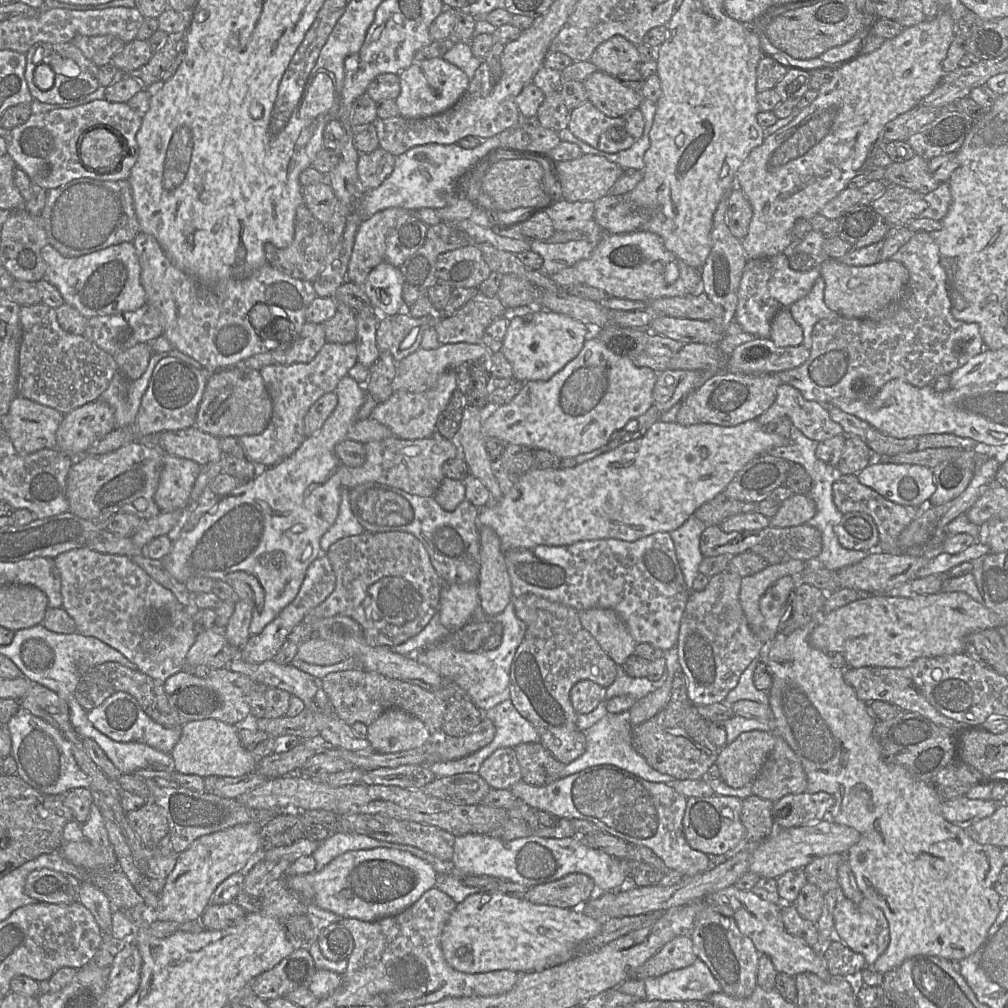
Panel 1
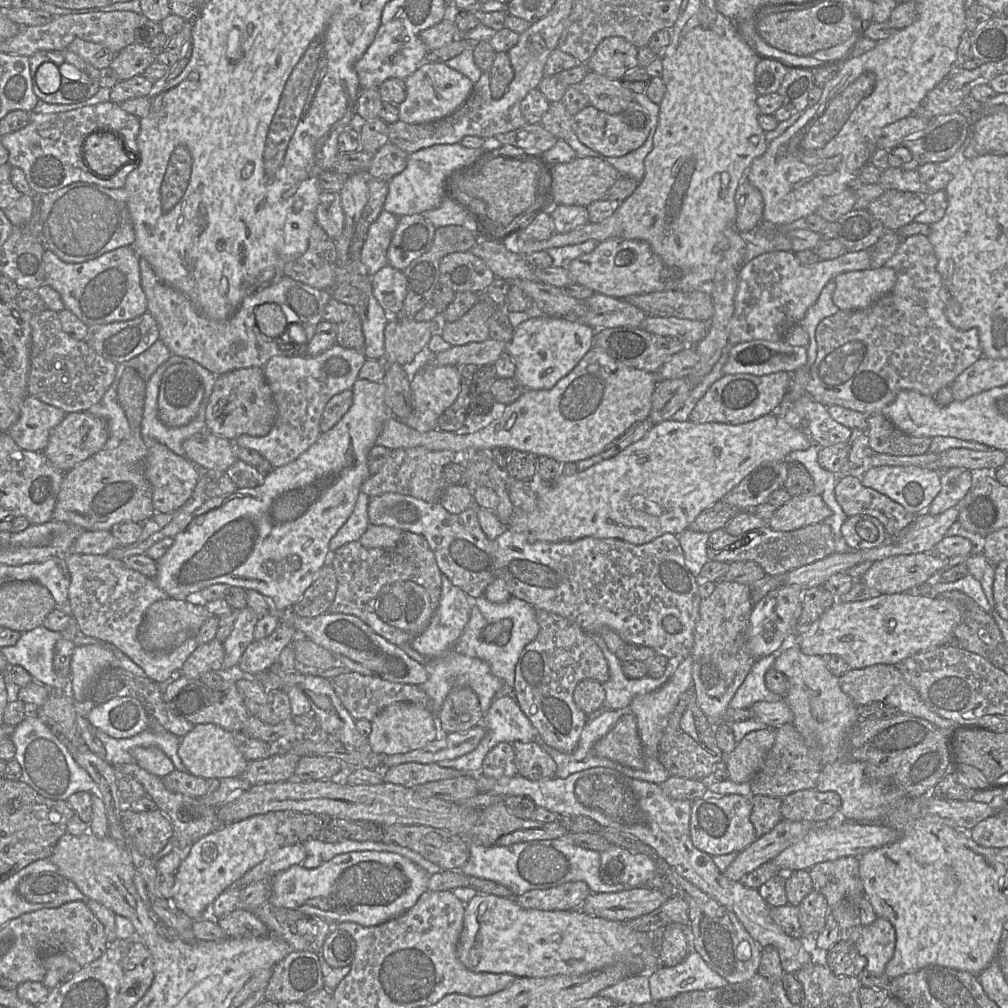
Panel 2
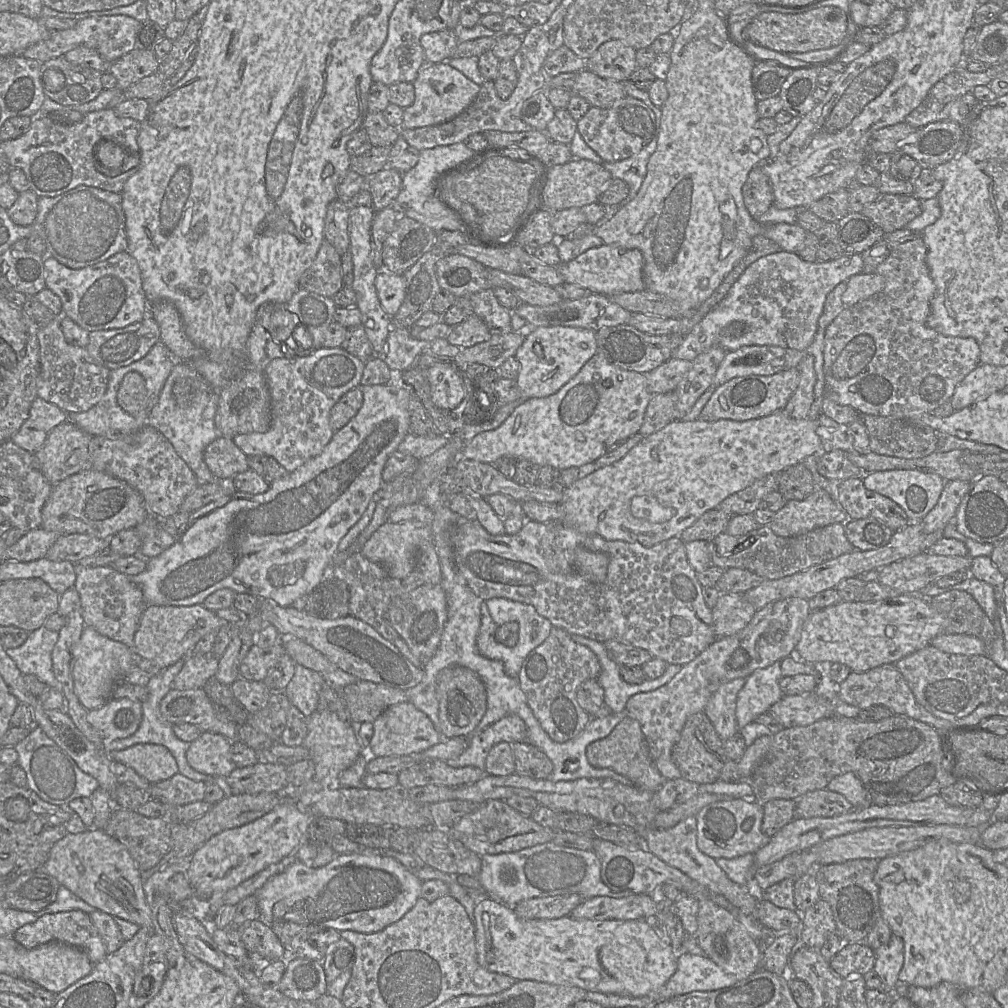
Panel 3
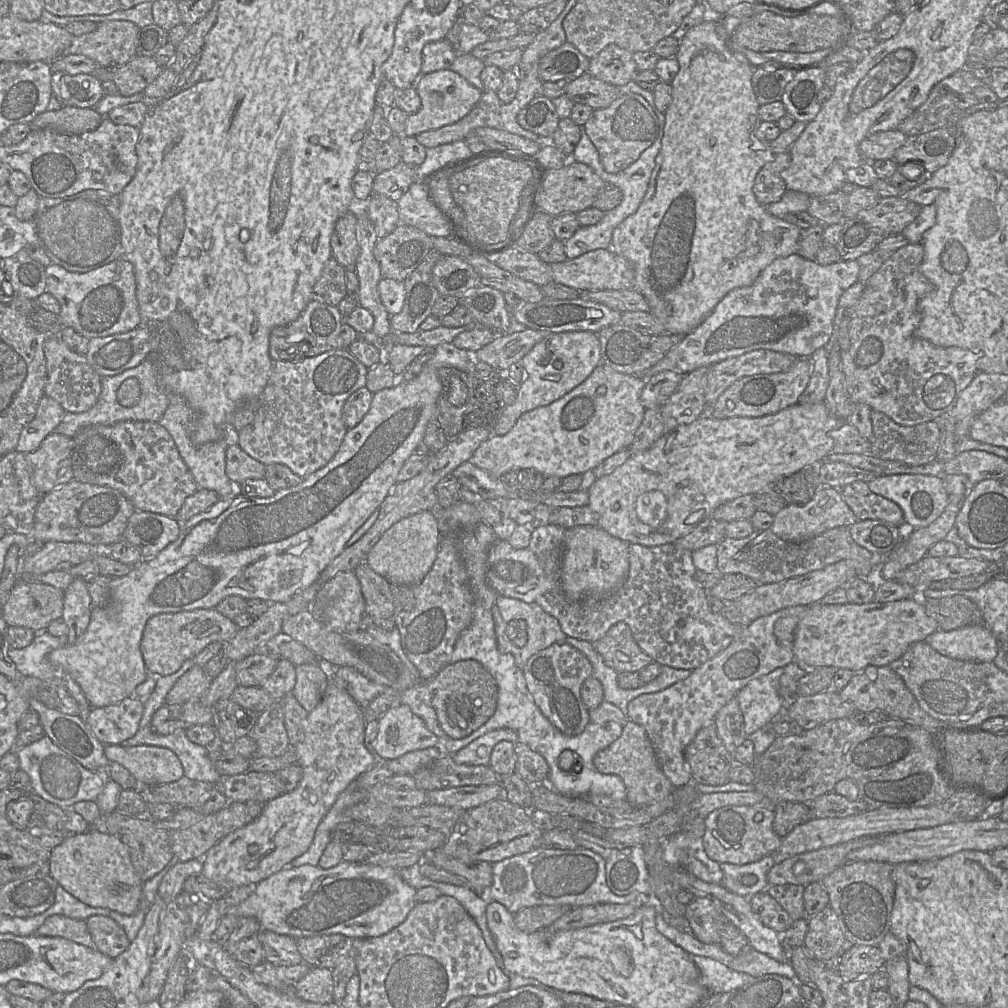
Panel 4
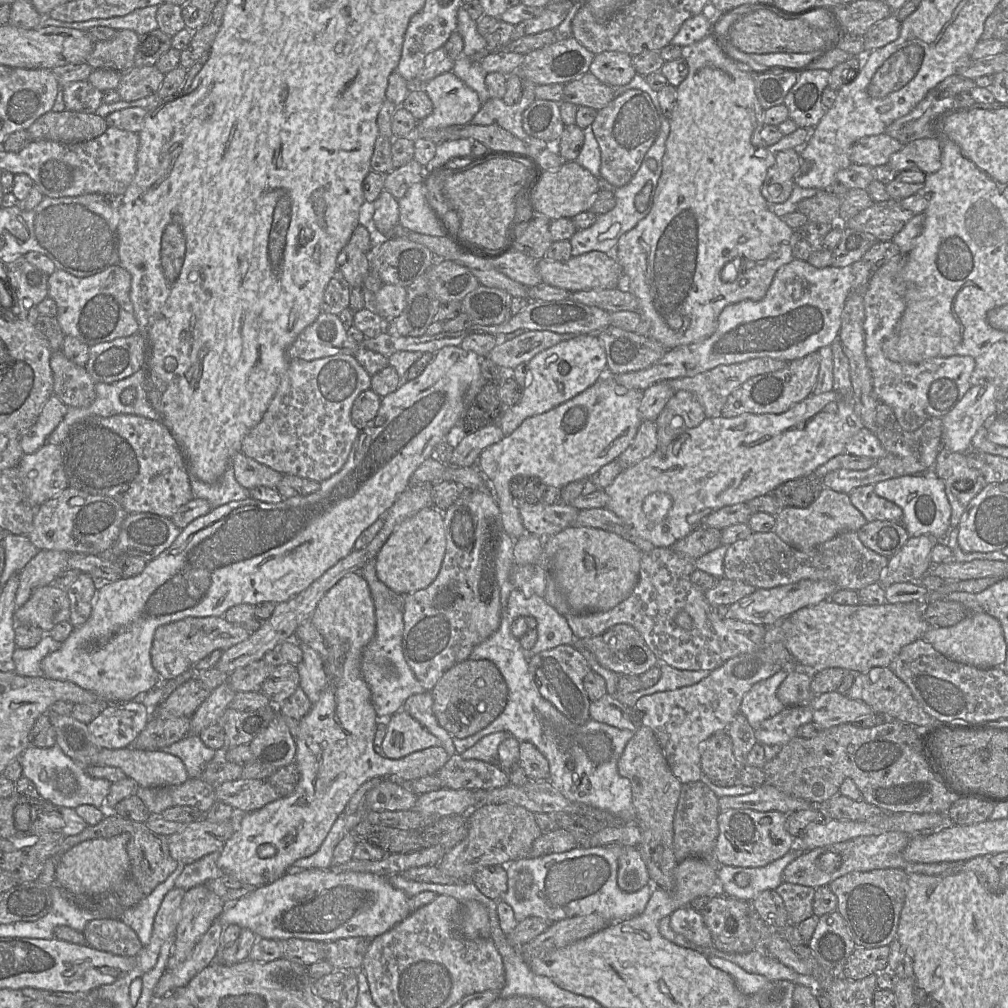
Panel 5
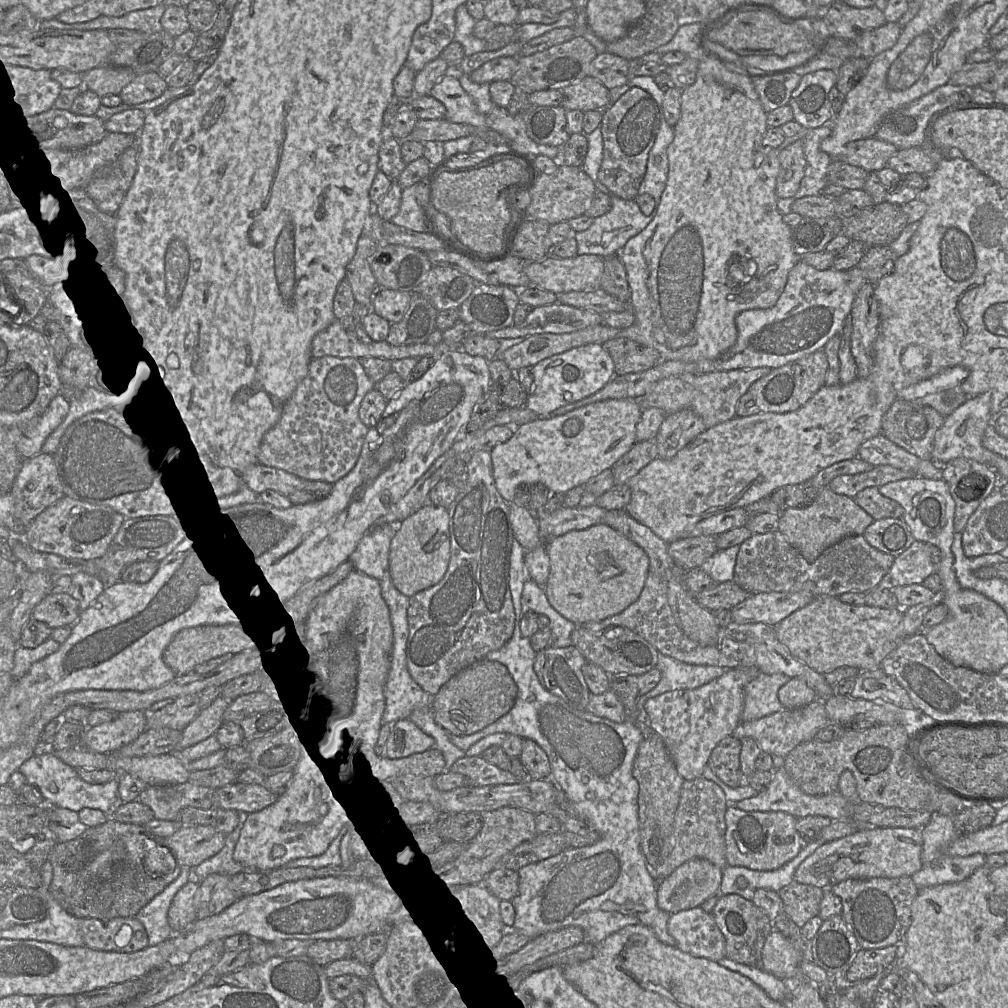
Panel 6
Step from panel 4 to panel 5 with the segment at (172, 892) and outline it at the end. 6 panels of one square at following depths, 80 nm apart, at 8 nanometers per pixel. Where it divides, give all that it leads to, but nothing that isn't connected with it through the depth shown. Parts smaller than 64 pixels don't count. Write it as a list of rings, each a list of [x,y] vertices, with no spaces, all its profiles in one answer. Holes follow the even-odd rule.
[[[216,851],[194,863],[185,865],[183,871],[175,880],[175,888],[188,891],[193,887],[205,884],[209,880],[226,875],[217,865],[219,855],[220,852]]]

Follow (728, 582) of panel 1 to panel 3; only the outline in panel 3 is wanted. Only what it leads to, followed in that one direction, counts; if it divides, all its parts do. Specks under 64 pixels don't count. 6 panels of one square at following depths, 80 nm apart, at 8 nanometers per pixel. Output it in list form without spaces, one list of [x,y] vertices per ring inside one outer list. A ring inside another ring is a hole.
[[[721,593],[711,610],[717,638],[729,637],[742,631],[756,612],[744,594],[728,593]],[[736,678],[722,684],[710,697],[703,713],[713,724],[722,741],[739,732],[736,719],[736,700],[746,678]]]

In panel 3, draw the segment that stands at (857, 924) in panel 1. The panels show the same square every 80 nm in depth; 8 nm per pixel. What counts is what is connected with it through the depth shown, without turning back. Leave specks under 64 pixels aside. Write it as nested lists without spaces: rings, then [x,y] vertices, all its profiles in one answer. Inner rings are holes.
[[[892,932],[888,944],[874,950],[875,952],[875,971],[882,981],[882,989],[897,996],[897,985],[899,974],[904,963],[904,948],[902,939]]]

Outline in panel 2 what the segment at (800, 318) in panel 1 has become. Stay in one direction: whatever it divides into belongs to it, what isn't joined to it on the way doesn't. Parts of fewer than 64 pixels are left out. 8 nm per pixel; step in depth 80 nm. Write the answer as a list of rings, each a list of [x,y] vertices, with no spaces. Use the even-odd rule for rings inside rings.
[[[834,280],[829,281],[822,289],[818,300],[806,312],[804,318],[799,322],[809,336],[807,346],[807,363],[809,367],[814,363],[817,356],[816,329],[818,324],[825,318],[836,314],[839,308],[832,301],[832,294],[836,284]]]

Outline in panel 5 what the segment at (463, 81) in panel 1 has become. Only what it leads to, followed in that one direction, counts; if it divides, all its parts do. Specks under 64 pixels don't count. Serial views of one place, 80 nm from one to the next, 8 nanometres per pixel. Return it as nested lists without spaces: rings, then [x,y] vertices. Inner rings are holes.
[[[452,71],[418,86],[425,91],[433,104],[431,114],[418,121],[418,128],[424,130],[471,124],[482,105],[476,91]]]

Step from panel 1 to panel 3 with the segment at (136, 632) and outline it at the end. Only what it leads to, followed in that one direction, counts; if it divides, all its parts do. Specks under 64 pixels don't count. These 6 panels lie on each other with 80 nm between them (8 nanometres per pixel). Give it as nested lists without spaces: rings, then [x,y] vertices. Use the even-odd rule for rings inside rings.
[[[74,564],[74,587],[80,596],[85,627],[91,627],[101,635],[125,644],[133,653],[134,663],[151,676],[160,673],[163,670],[161,667],[135,651],[134,636],[140,625],[142,613],[148,605],[141,588],[131,579],[132,576],[118,572],[110,566],[87,567]]]

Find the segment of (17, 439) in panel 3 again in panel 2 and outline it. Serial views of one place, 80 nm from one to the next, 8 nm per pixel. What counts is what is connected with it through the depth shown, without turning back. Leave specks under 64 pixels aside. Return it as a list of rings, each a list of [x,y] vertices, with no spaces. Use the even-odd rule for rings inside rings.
[[[27,396],[23,401],[18,421],[7,433],[21,449],[43,452],[51,430],[63,421],[65,415],[63,410]]]

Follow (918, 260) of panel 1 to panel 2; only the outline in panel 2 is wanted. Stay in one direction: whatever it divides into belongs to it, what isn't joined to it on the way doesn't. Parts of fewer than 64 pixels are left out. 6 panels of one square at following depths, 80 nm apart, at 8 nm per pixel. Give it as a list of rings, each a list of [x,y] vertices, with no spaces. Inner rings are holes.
[[[915,234],[902,239],[894,255],[884,264],[884,266],[890,267],[896,272],[897,280],[892,290],[865,309],[839,310],[836,314],[823,319],[818,324],[816,329],[817,356],[810,366],[810,379],[806,387],[806,393],[812,400],[820,402],[826,407],[838,405],[862,412],[865,415],[881,413],[902,390],[915,390],[923,395],[934,397],[941,388],[950,386],[965,369],[983,356],[978,329],[960,330],[948,321],[945,314],[945,303],[941,298],[942,279],[937,270],[937,265],[938,258],[935,249],[926,235]]]

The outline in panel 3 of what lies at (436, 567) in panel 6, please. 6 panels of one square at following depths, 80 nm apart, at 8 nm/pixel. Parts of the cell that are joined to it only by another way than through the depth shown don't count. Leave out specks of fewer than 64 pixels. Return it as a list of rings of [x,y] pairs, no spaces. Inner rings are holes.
[[[419,521],[385,522],[363,545],[361,553],[382,565],[396,579],[406,578],[414,569],[421,540],[431,537],[431,527]]]

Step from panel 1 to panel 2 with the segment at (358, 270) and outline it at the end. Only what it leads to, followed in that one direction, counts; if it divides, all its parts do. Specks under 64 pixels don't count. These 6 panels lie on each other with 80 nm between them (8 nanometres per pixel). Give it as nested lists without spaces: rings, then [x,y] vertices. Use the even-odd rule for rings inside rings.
[[[382,210],[377,219],[369,226],[361,248],[360,260],[370,276],[388,265],[387,249],[397,222],[396,215]]]

